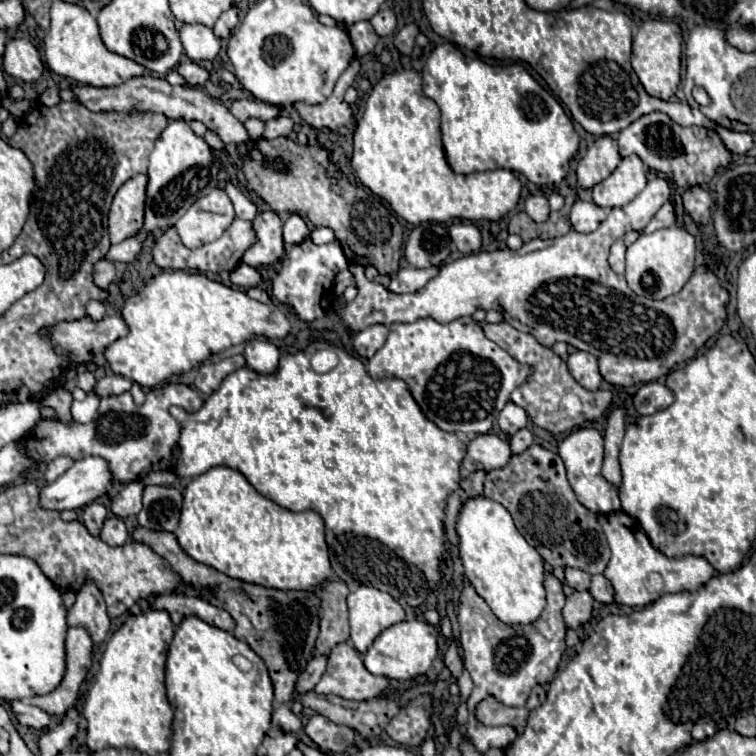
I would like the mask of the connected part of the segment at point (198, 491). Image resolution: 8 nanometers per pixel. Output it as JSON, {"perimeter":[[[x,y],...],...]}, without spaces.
{"perimeter":[[[214,466],[188,482],[184,488],[180,526],[174,530],[174,536],[190,558],[212,566],[230,578],[240,578],[242,582],[278,590],[308,590],[324,584],[332,576],[328,546],[324,540],[324,520],[312,510],[290,512],[278,506],[270,498],[264,498],[260,492],[256,492],[238,470],[228,466]]]}

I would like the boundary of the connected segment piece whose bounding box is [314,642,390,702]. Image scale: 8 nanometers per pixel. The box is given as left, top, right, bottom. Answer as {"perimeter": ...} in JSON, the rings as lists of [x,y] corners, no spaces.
{"perimeter":[[[342,642],[328,654],[328,668],[314,692],[362,702],[376,698],[376,694],[388,694],[390,684],[386,678],[368,674],[368,670],[364,670],[362,656],[354,646]]]}

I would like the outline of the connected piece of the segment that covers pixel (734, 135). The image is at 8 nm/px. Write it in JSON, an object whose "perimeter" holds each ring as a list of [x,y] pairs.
{"perimeter":[[[716,126],[716,132],[718,136],[722,138],[724,146],[732,152],[732,154],[746,154],[748,150],[752,150],[754,146],[752,136],[747,132],[732,132],[732,130],[726,130],[722,126]]]}

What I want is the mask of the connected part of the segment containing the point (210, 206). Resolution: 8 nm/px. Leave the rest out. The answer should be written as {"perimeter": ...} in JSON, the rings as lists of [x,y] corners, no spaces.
{"perimeter":[[[214,188],[208,196],[200,198],[190,210],[176,222],[176,232],[188,248],[200,248],[220,238],[220,234],[232,224],[234,208],[228,194]]]}

